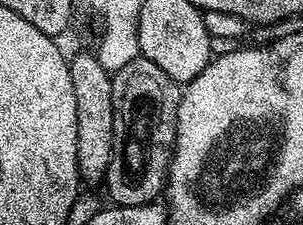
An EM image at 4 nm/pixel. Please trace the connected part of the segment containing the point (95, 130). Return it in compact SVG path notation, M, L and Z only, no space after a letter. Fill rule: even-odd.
M82 52L69 57L72 90L76 90L76 156L79 177L98 185L105 179L116 151L116 117L112 102L112 76L100 66L97 55Z

